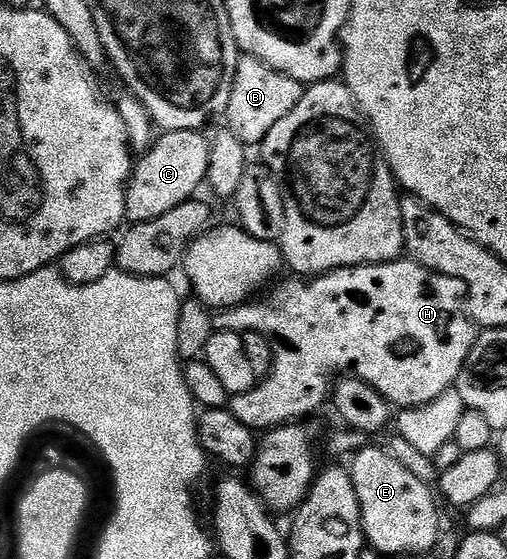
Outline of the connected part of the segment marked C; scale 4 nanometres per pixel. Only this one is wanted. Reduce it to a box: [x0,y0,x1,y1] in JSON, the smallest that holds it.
[125,129,211,225]

